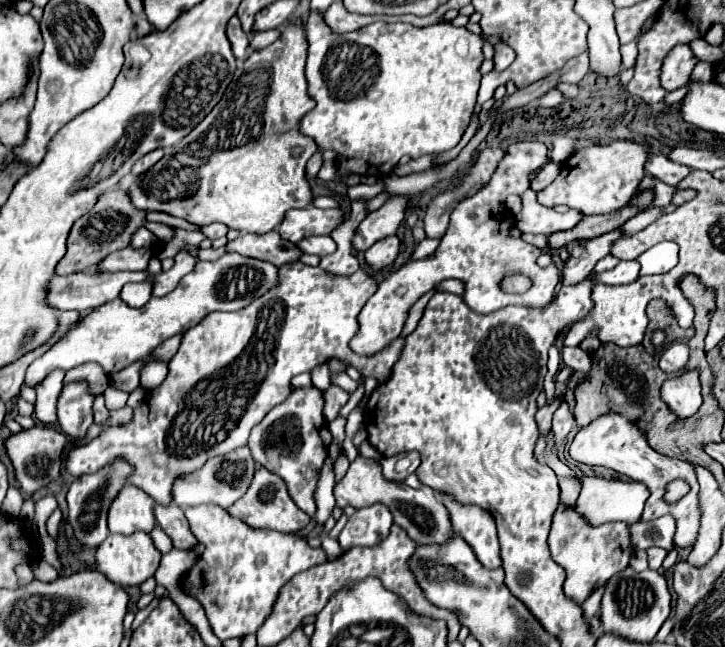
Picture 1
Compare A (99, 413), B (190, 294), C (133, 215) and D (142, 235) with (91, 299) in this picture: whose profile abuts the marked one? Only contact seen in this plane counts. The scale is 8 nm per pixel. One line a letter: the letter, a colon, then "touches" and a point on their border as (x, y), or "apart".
A: apart
B: touches (103, 303)
C: touches (76, 272)
D: apart

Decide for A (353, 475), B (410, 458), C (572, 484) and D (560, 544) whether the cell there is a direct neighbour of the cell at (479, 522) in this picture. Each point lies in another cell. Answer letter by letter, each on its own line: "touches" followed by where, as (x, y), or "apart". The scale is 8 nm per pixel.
A: touches (448, 512)
B: apart
C: apart
D: apart

